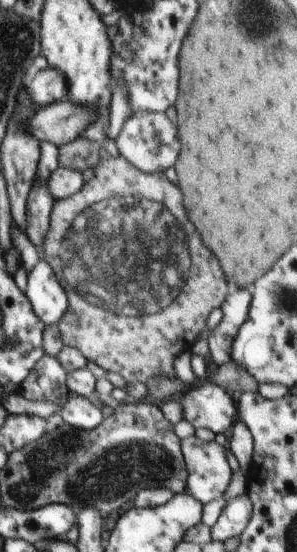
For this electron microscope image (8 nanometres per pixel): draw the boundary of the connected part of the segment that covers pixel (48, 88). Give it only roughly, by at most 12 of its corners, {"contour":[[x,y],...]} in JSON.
{"contour":[[55,67],[31,73],[27,92],[46,107],[68,98],[68,82]]}

